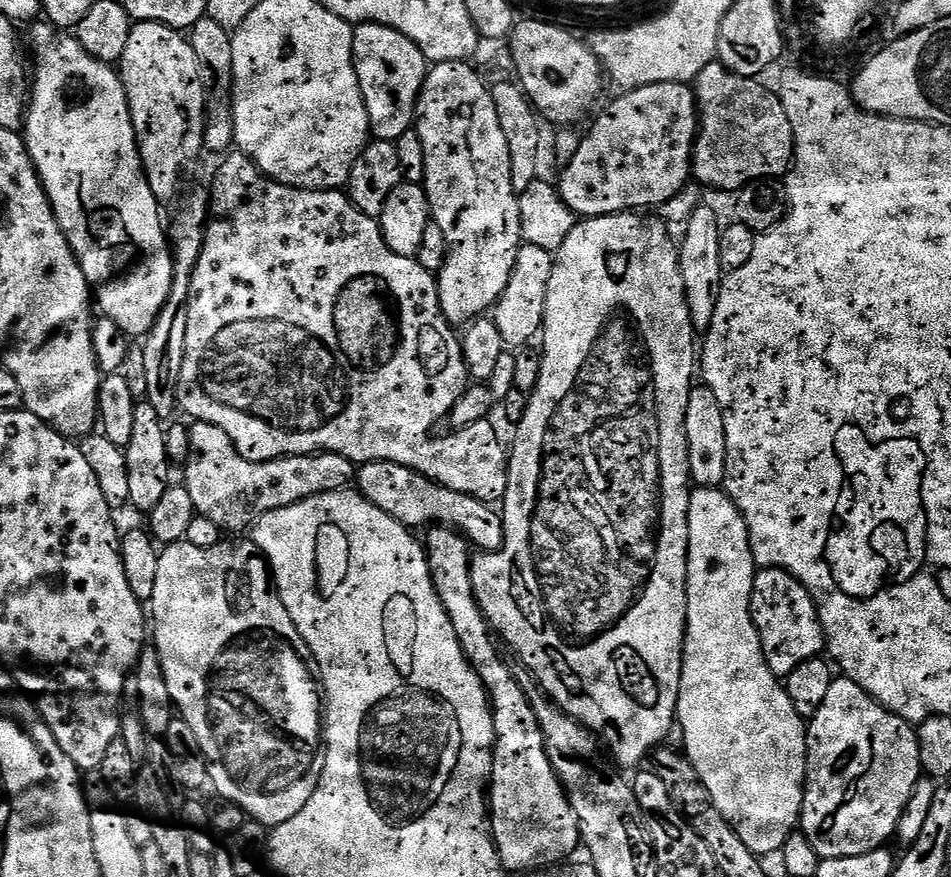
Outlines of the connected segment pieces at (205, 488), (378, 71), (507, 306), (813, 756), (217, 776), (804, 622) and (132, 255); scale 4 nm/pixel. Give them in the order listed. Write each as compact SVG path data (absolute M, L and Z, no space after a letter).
M193 423L188 429L190 434L190 454L183 465L183 487L190 490L190 498L194 498L194 506L198 516L210 518L228 534L240 534L251 529L267 512L282 510L286 506L294 506L311 496L327 492L343 492L355 481L357 465L353 464L337 452L318 452L306 456L284 456L280 460L266 462L250 462L238 454L234 442L230 442L230 434L213 424Z
M385 24L355 25L352 61L358 74L371 135L377 140L396 141L413 127L416 103L420 100L424 77L428 75L429 61L424 59L422 50L413 40Z
M521 243L518 258L514 262L514 270L510 274L510 282L506 282L506 290L502 290L494 305L494 319L498 326L498 334L502 334L505 345L509 349L519 350L531 345L532 339L535 336L537 339L541 335L553 263L553 253L539 246Z
M836 678L833 679L830 691L827 692L822 706L818 706L818 714L814 714L807 721L806 735L808 738L808 769L804 775L804 801L800 807L799 831L804 833L804 837L808 839L810 846L814 846L816 853L825 860L850 858L858 854L872 852L875 848L885 847L889 843L887 840L891 841L895 837L898 822L906 810L906 802L910 802L910 794L914 790L914 786L922 779L916 728L898 714L886 710L872 695L866 690L862 690L862 686L858 686L853 680Z
M224 538L218 546L210 546L210 550L202 550L202 546L190 546L186 542L169 544L159 553L155 585L150 601L150 632L151 635L152 632L156 635L154 647L160 655L160 665L164 671L166 686L170 686L170 698L179 719L187 722L190 730L198 734L198 746L202 746L202 754L208 759L208 779L211 787L213 789L216 787L223 799L235 802L255 823L275 826L294 818L294 814L298 814L298 810L302 810L302 806L310 802L320 781L322 696L318 691L313 673L311 676L307 666L304 665L305 657L303 655L300 657L296 653L295 646L292 645L301 643L300 635L279 592L276 591L276 585L263 552L250 538Z
M760 568L752 587L752 621L760 635L766 666L777 678L786 678L802 662L815 660L825 651L824 628L812 595L780 568Z
M36 22L32 28L32 52L36 55L36 68L34 64L34 79L30 84L30 99L28 111L22 125L24 144L28 147L28 153L32 159L32 165L36 173L40 175L42 186L46 190L49 202L52 203L54 214L58 218L58 226L62 226L62 234L70 242L78 262L82 266L82 274L86 274L88 283L94 293L95 303L105 317L114 321L118 327L130 338L143 338L154 326L158 314L166 306L172 289L172 265L174 253L170 247L169 237L166 235L166 224L160 221L161 201L150 190L148 180L144 177L144 165L140 163L140 145L136 143L136 131L132 125L132 115L128 105L128 95L124 89L124 83L120 81L119 71L111 64L103 64L98 58L94 58L86 52L75 35L67 31L53 28L47 22Z

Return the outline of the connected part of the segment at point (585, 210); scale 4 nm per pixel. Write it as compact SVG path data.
M662 82L661 84L651 84L636 88L632 92L624 92L620 97L597 118L592 124L592 129L588 133L583 133L578 150L574 158L570 158L568 164L563 165L564 173L558 181L558 189L562 202L565 203L577 218L591 218L593 216L615 216L621 212L629 210L644 210L640 208L656 208L659 204L664 204L667 200L672 200L684 187L690 183L693 175L693 145L696 142L698 131L698 111L695 91L688 84L678 82Z

